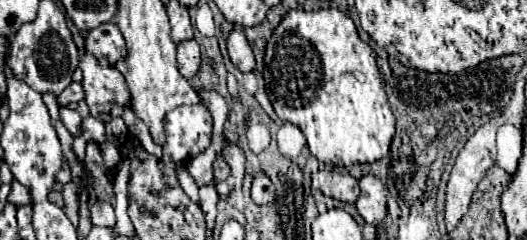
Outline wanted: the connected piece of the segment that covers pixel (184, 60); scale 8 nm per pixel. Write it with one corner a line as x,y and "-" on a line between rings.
195,39
177,45
177,67
185,79
191,79
199,71
199,45

